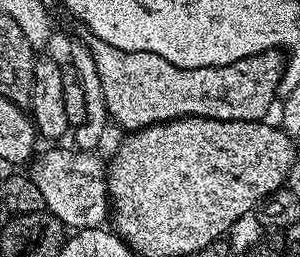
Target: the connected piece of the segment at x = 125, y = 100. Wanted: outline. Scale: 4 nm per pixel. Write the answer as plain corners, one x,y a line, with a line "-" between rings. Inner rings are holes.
88,36
85,44
92,53
97,75
100,76
107,116
114,124
116,121
123,131
144,129
150,125
160,125
163,121
176,121
178,117
204,117
214,121
261,121
268,116
266,113
270,111
271,104
279,93
279,84
283,81
284,54
278,49
237,59
237,63
221,67
204,65
196,69
178,69
169,63
169,59
161,59
161,55
153,55
149,51
121,51
93,36

